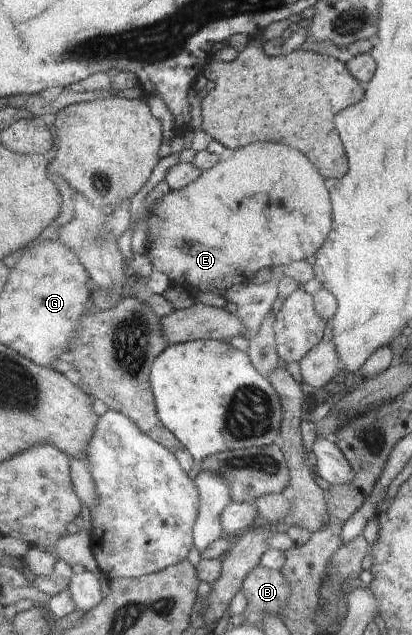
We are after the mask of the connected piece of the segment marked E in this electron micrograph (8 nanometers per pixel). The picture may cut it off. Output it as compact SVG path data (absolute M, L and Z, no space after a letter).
M254 143L240 149L234 150L234 155L230 159L220 160L220 163L210 169L203 171L198 181L187 185L179 190L171 190L156 199L148 207L150 216L150 229L146 237L148 251L148 259L152 262L153 269L160 269L162 273L166 273L170 277L170 281L174 284L181 285L185 289L193 291L212 291L223 296L224 291L228 291L234 285L250 284L251 279L258 279L258 271L266 271L266 267L274 268L278 265L288 265L297 261L304 261L312 255L318 253L318 249L326 243L329 233L333 227L333 200L330 201L330 193L328 187L324 183L324 177L320 175L320 171L312 165L312 161L298 149L282 145L282 143Z

